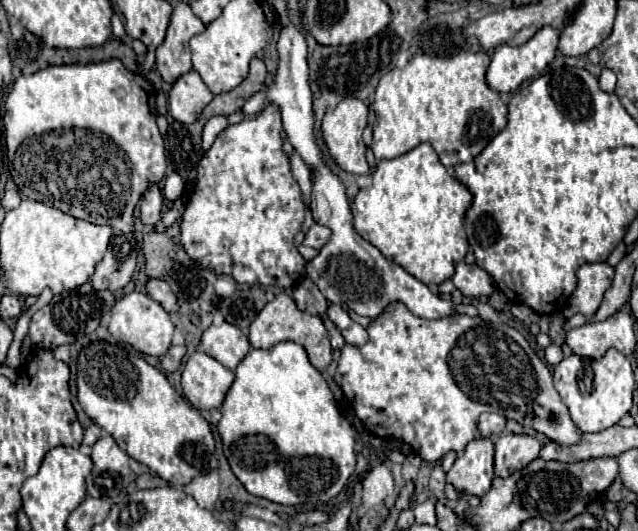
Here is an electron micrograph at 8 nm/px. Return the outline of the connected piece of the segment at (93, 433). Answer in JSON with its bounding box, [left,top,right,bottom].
[83,424,101,448]

